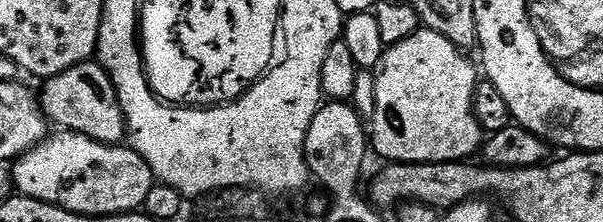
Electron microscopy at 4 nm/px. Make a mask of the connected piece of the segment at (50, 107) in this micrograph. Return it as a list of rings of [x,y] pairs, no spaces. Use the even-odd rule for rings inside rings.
[[[89,61],[74,65],[64,72],[58,73],[56,77],[47,79],[43,86],[42,92],[40,91],[39,107],[53,125],[56,123],[60,125],[57,127],[65,131],[86,135],[90,139],[95,139],[106,145],[119,145],[125,139],[126,121],[123,118],[119,98],[116,96],[115,86],[98,63]]]

